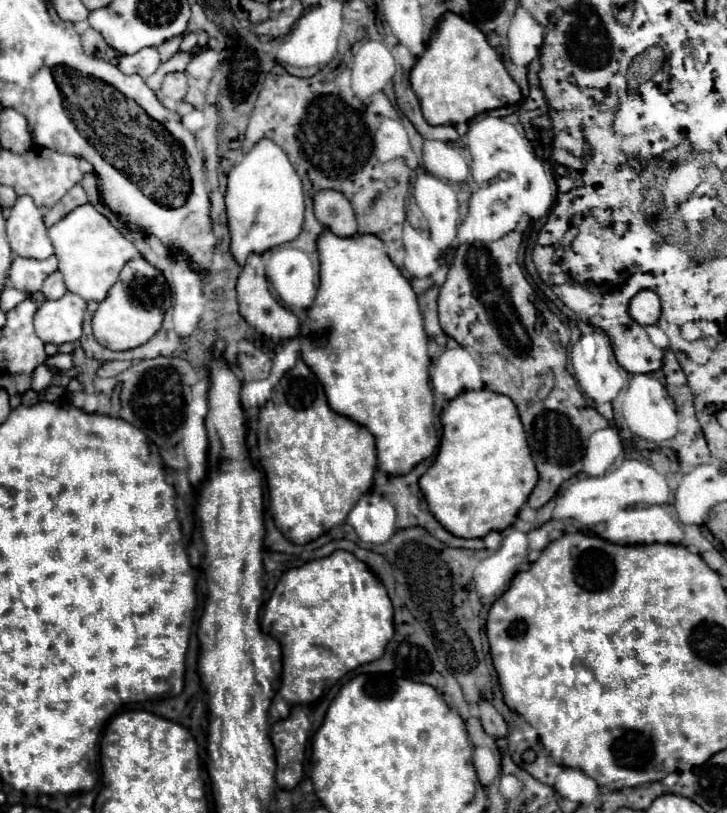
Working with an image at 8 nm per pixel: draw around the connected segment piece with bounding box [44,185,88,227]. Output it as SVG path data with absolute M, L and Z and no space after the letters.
M76 185L72 187L54 207L50 207L50 211L44 215L44 223L46 227L52 227L54 223L58 223L64 215L68 215L72 209L76 209L78 205L84 205L88 203L88 195L86 191L82 189L82 185Z

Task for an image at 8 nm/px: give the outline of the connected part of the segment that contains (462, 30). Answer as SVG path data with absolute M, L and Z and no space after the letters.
M452 11L442 15L426 53L410 71L410 83L420 101L422 115L430 125L464 123L478 113L516 105L522 99L520 87L504 69L502 57L486 41L484 33Z

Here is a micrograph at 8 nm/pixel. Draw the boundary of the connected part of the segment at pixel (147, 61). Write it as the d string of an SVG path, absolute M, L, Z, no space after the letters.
M142 49L138 53L132 53L132 55L122 55L120 61L118 61L118 67L120 71L124 71L126 75L140 75L140 77L148 77L152 75L160 65L160 55L156 49Z

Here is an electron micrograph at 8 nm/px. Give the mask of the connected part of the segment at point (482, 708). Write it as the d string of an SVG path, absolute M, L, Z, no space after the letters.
M480 701L480 705L478 705L478 719L482 721L484 731L488 735L492 735L494 739L504 739L508 735L508 727L506 727L502 715L488 701Z

